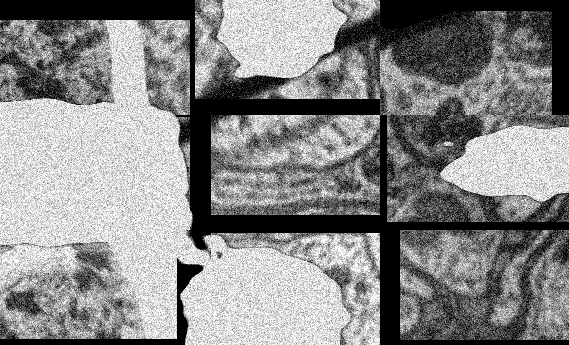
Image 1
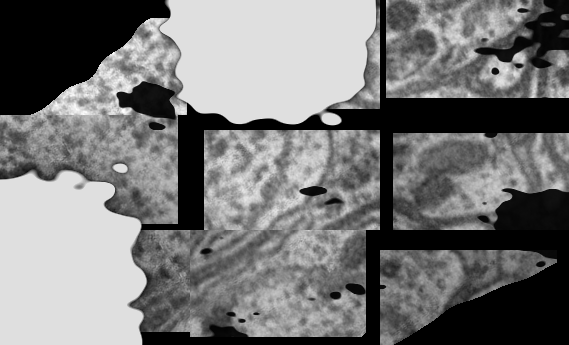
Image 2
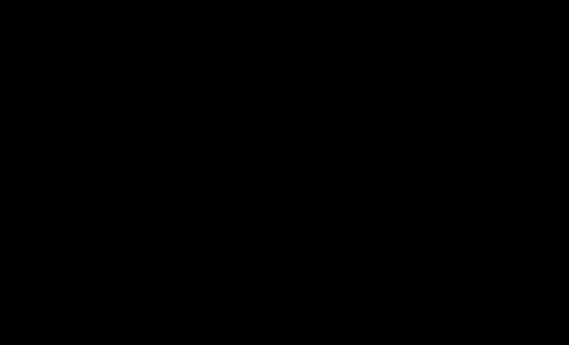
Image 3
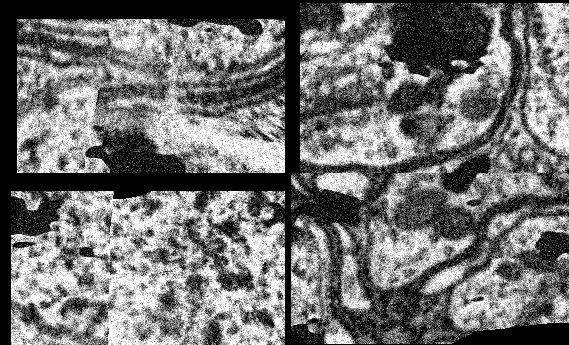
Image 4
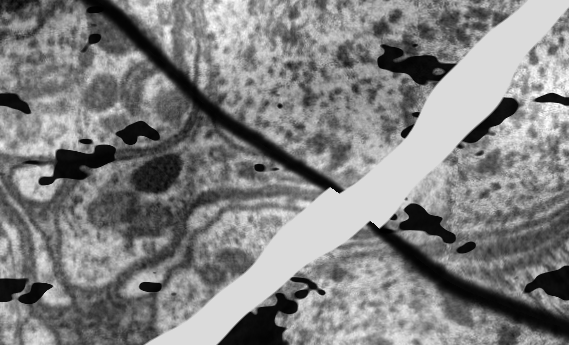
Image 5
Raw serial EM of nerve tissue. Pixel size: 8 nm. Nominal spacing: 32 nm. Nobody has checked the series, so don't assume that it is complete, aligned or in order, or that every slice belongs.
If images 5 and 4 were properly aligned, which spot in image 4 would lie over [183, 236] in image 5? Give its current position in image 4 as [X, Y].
[479, 239]

